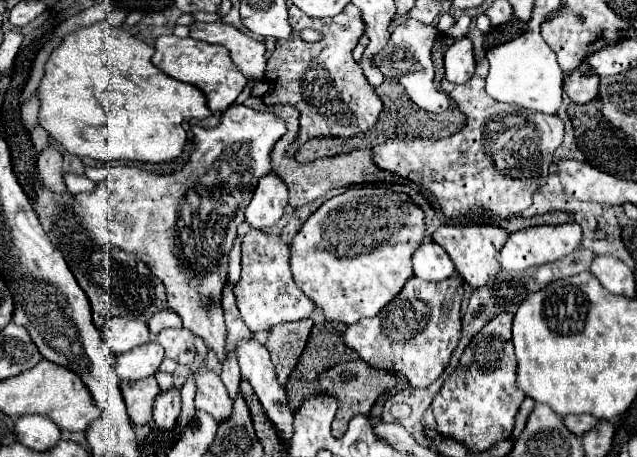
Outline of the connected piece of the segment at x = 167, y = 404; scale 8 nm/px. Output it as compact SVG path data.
M177 387L161 391L155 397L153 419L155 419L157 427L161 427L161 429L173 429L179 413L181 413L181 393L179 393Z

